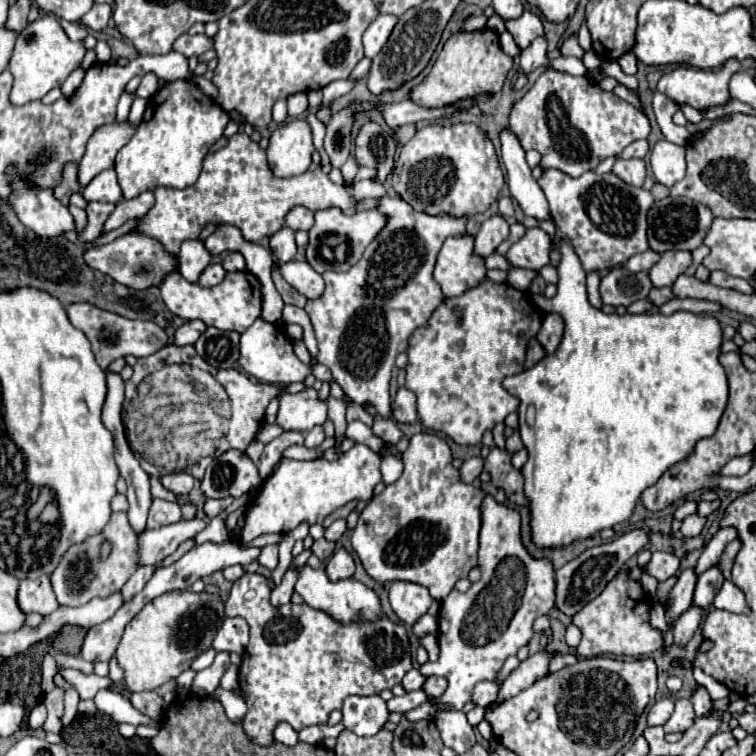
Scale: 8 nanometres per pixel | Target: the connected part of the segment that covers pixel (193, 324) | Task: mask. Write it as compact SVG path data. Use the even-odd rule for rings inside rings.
M191 320L191 322L185 322L177 334L175 334L175 344L179 346L187 346L187 344L195 344L197 338L207 330L207 324L203 320Z

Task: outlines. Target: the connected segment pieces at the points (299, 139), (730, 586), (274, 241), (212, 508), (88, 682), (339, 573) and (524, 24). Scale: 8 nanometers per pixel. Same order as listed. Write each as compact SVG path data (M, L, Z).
M289 120L273 130L267 148L267 160L273 176L289 178L303 174L311 164L313 154L311 128L305 120Z
M725 580L723 588L719 590L719 594L713 600L713 608L727 610L727 612L743 612L743 610L747 610L747 604L745 604L743 592L733 582Z
M283 228L279 232L275 232L271 236L271 252L273 252L273 258L277 264L285 264L289 260L293 260L295 252L297 252L297 246L295 246L295 232L291 228Z
M227 496L227 498L219 498L219 500L211 500L211 498L209 498L209 500L205 502L205 508L203 508L203 510L205 510L207 518L215 518L215 516L221 514L231 502L233 502L231 496Z
M63 668L63 670L59 670L59 674L79 692L79 696L83 700L93 698L101 688L109 688L113 684L109 676L83 674L81 670L73 670L73 668Z
M339 548L331 560L325 564L325 572L329 576L331 582L337 582L337 580L345 580L345 578L351 578L353 572L355 572L355 562L351 558L351 554L345 550L345 548Z
M523 12L521 18L505 22L507 24L507 32L513 36L515 44L525 50L535 38L543 36L543 24L539 20L539 16L535 16L533 12Z

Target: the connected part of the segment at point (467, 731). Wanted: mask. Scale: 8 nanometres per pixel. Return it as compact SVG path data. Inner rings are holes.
M447 710L435 714L435 724L441 732L441 740L445 746L453 748L457 754L465 754L475 746L475 730L467 722L463 712Z

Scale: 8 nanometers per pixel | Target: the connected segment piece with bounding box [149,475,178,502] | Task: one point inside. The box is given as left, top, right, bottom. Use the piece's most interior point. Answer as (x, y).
(157, 490)

